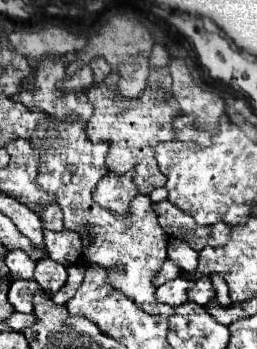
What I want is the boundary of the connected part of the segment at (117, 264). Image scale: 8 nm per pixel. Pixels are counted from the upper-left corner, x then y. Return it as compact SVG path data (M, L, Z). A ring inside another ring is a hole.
M56 117L42 119L30 137L30 145L40 159L38 169L38 187L50 195L54 195L56 203L64 213L64 227L78 233L82 237L82 255L92 265L102 265L108 271L108 283L126 293L136 305L142 307L150 315L170 317L176 307L161 303L154 297L154 287L150 285L152 277L160 271L166 261L166 245L168 239L164 229L158 225L154 211L150 209L152 201L146 195L138 195L130 203L130 215L118 221L114 213L106 213L100 205L94 205L92 191L96 183L106 175L104 157L108 153L106 143L92 143L86 135L86 121L82 119L66 119L60 121Z

